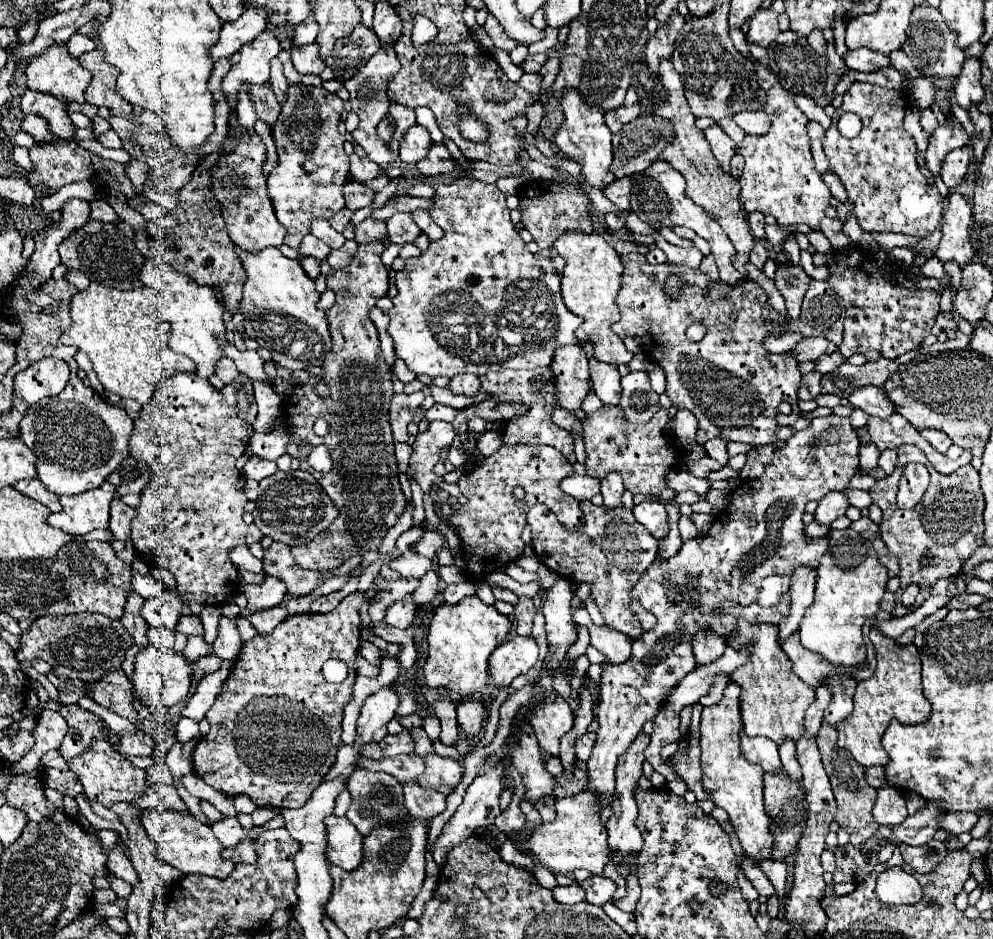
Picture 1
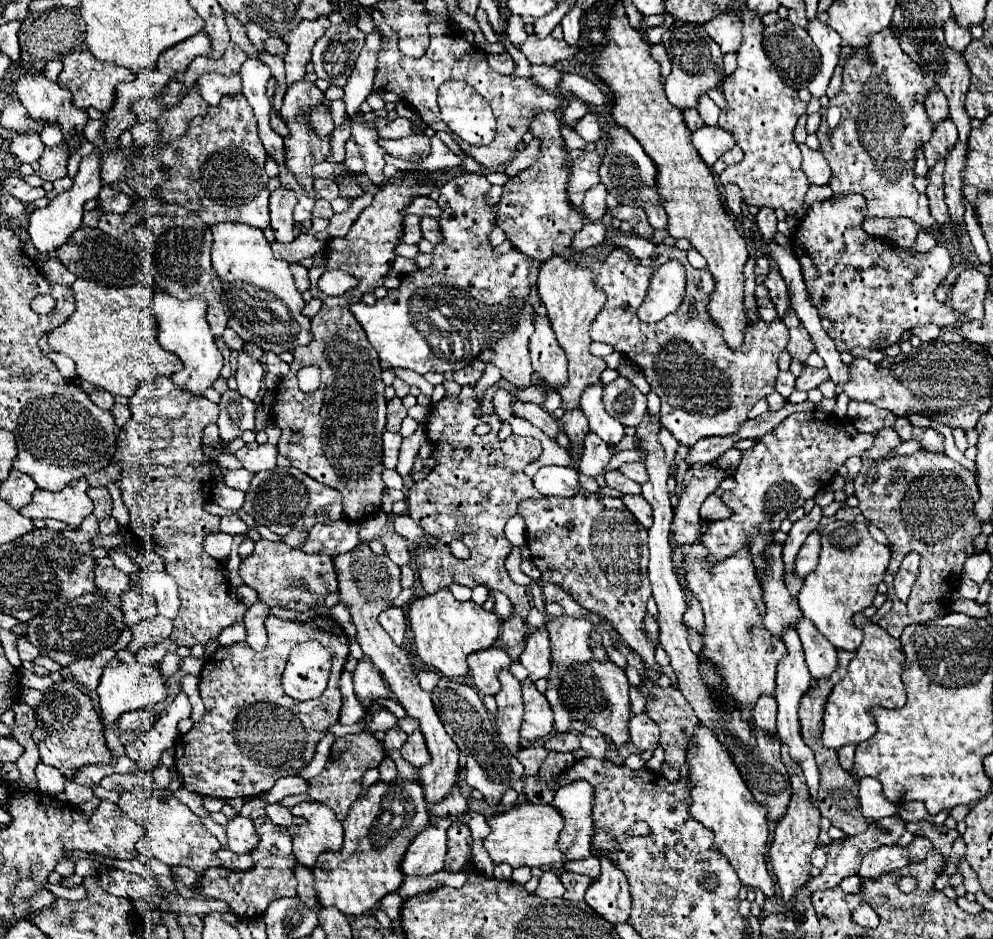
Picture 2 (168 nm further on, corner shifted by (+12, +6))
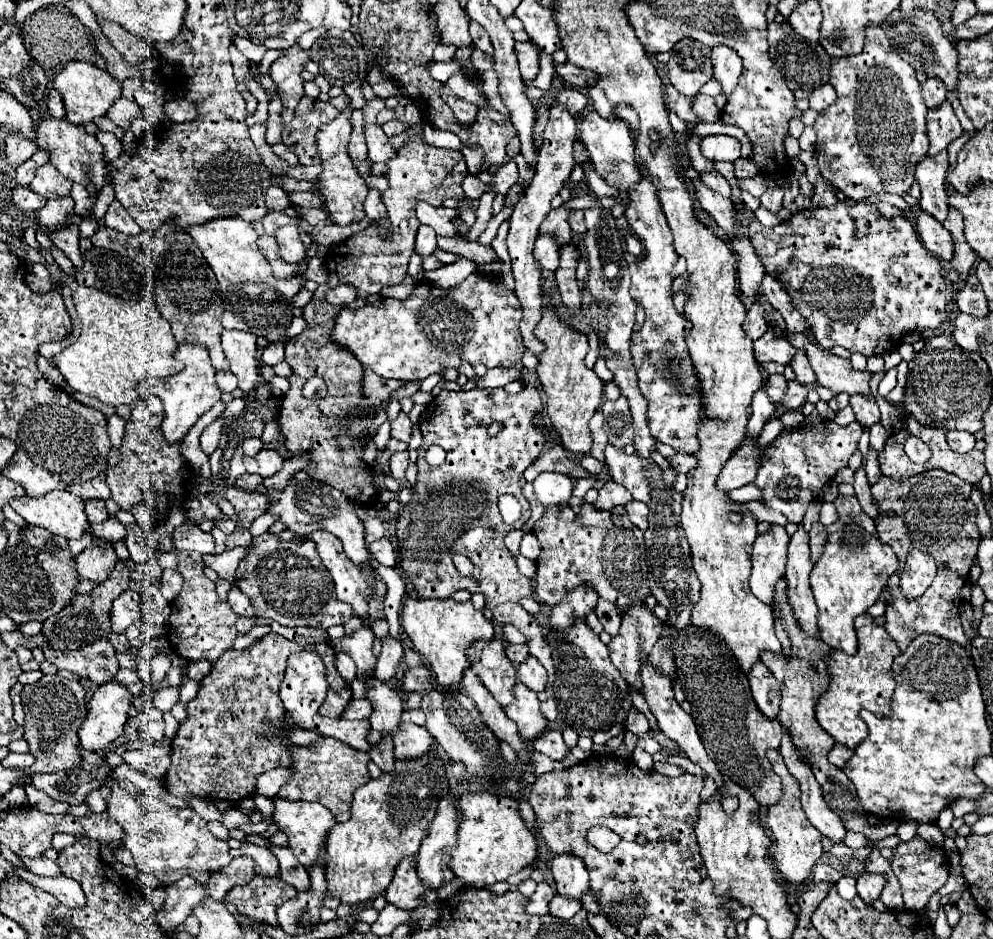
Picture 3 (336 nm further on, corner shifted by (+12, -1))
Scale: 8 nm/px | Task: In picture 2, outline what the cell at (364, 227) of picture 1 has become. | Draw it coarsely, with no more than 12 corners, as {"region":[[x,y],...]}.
{"region":[[364,192],[342,214],[328,222],[328,234],[342,238],[356,222],[360,212],[372,202],[372,194]]}

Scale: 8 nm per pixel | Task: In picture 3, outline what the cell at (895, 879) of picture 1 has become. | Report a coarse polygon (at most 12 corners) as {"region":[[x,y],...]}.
{"region":[[920,835],[892,857],[904,905],[922,911],[946,883],[942,847]]}

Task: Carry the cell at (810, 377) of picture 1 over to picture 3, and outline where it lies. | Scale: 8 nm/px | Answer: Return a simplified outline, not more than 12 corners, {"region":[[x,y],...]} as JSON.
{"region":[[770,375],[768,397],[780,403],[788,391],[784,375]]}

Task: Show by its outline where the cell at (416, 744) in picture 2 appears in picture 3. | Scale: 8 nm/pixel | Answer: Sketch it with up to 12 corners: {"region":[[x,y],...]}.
{"region":[[400,723],[394,733],[396,759],[420,759],[434,737],[426,727]]}

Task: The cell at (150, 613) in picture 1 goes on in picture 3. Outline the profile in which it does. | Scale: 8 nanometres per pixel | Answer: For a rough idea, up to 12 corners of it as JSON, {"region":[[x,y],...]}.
{"region":[[124,591],[112,605],[112,631],[140,617],[140,595]]}

